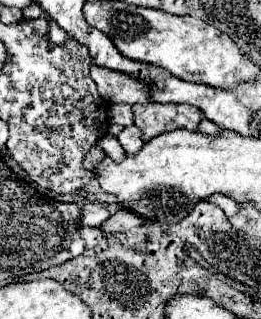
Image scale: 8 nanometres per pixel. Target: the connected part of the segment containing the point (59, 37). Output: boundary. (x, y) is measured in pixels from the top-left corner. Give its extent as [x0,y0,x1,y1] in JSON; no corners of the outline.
[47,19,67,45]

